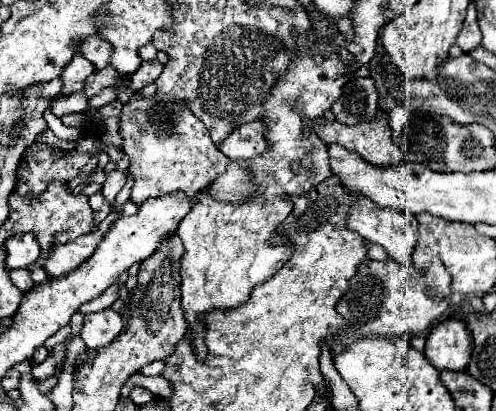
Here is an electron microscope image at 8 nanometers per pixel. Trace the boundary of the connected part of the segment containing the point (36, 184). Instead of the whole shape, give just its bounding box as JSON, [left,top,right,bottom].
[18,135,122,197]

